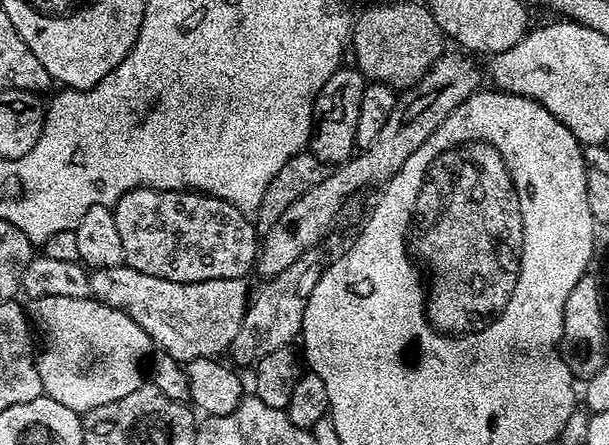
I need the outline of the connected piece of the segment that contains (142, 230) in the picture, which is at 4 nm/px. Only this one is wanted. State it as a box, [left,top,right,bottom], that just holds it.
[112,188,258,284]

